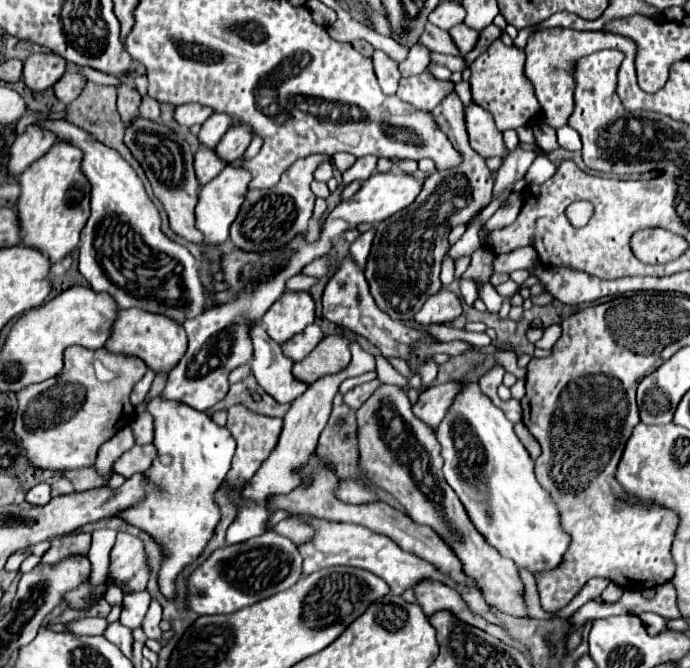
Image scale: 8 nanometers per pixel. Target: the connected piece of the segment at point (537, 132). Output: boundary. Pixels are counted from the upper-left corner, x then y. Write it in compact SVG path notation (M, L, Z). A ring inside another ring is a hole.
M538 122L532 126L534 136L536 136L536 144L544 150L544 152L552 152L558 148L556 142L556 130L552 126L548 126L546 122Z

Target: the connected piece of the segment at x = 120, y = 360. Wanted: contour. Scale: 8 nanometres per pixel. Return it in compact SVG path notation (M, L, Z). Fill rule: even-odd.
M68 346L64 350L64 368L58 376L28 386L20 390L18 396L18 412L14 418L14 434L20 440L22 450L26 452L26 458L32 466L40 470L54 470L54 472L64 472L64 470L74 470L74 468L88 468L94 466L98 450L104 442L108 442L120 428L124 428L128 422L134 420L136 408L130 402L130 392L138 380L142 380L146 372L146 364L136 358L136 356L126 356L126 354L110 354L106 348L100 350L88 350L82 346ZM100 360L106 368L116 370L118 376L114 380L102 382L94 374L94 362Z

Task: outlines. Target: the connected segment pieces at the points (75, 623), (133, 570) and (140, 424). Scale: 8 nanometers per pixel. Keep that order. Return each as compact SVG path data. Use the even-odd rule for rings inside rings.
M80 618L80 620L72 620L66 624L68 632L72 634L86 634L86 636L96 636L96 634L102 634L106 630L106 618Z
M118 532L116 546L110 554L110 576L122 586L122 590L144 590L148 584L148 554L140 538L126 532Z
M142 412L136 416L136 420L130 424L136 444L150 444L154 438L154 426L152 426L152 416L148 412Z

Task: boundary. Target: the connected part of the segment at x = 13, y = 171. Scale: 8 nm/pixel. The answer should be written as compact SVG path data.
M28 126L26 132L18 136L10 146L8 176L14 176L14 178L20 176L30 164L34 164L50 150L54 140L56 140L54 134L46 130L38 130L38 126Z

